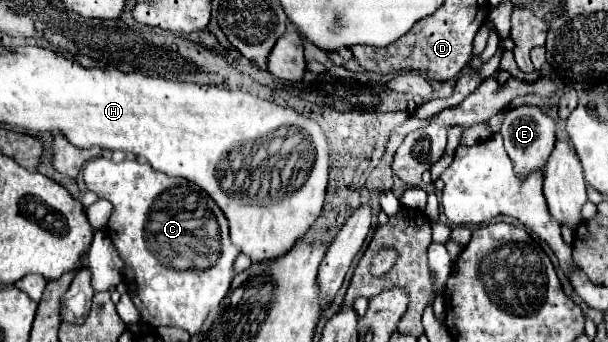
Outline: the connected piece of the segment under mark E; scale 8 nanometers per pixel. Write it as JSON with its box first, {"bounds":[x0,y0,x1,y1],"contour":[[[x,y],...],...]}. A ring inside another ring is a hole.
{"bounds":[500,106,556,180],"contour":[[[516,106],[508,114],[504,114],[504,124],[502,124],[500,134],[504,138],[506,152],[508,152],[510,160],[514,162],[516,176],[524,180],[528,174],[532,174],[536,170],[544,170],[544,166],[550,158],[550,152],[554,148],[554,142],[556,142],[556,136],[554,136],[556,124],[550,116],[546,116],[536,106]]]}

